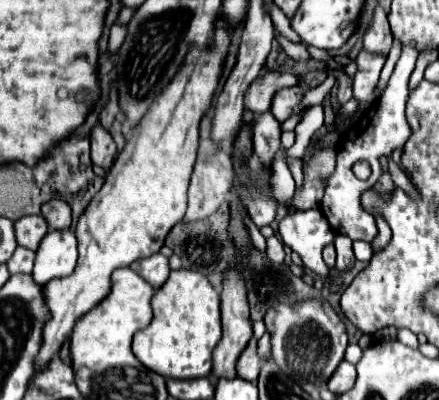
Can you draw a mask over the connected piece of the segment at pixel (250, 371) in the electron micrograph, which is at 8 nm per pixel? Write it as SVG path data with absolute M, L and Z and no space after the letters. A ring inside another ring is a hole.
M252 337L248 347L244 349L244 353L240 355L238 363L236 363L236 371L242 379L254 383L258 379L258 371L260 371L260 357L258 357L258 351L256 351L256 345L258 345L258 339Z

